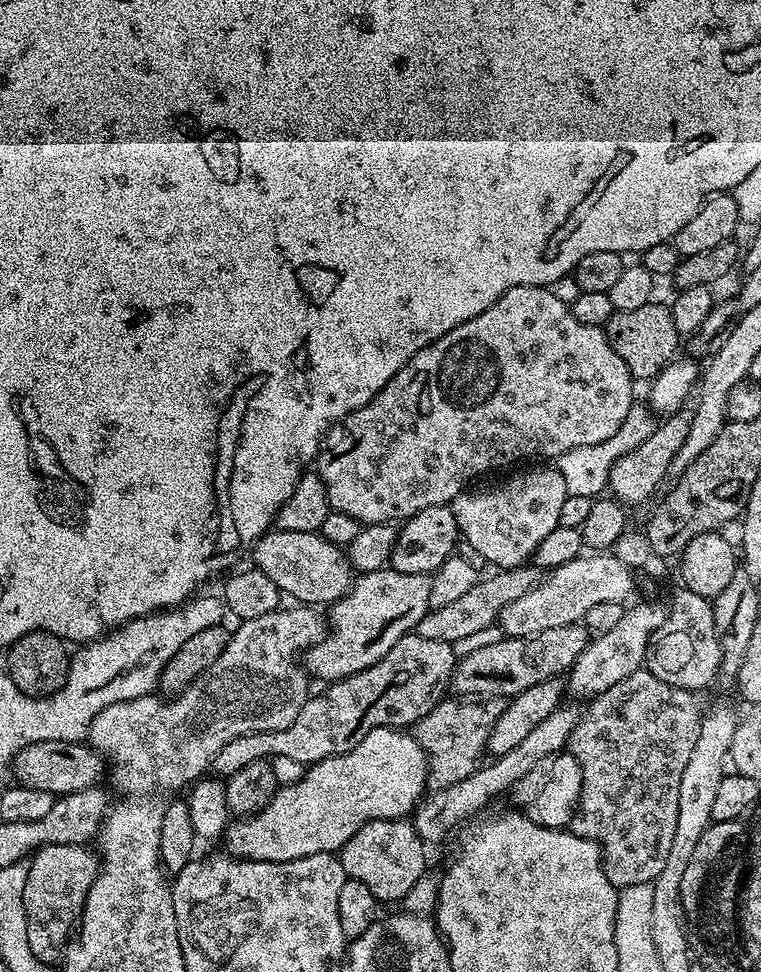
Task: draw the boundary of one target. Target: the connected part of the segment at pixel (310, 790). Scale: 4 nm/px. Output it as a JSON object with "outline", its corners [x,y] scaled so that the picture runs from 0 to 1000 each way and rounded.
{"outline":[[[493,749],[486,751],[486,755],[481,755],[481,759],[476,763],[470,763],[470,767],[465,767],[463,774],[456,774],[448,778],[435,778],[423,784],[409,787],[401,793],[397,800],[392,800],[392,805],[385,807],[375,807],[364,810],[363,815],[352,822],[352,826],[339,835],[332,835],[330,840],[310,842],[300,848],[297,855],[292,860],[292,867],[300,872],[298,876],[306,882],[318,885],[353,885],[355,887],[376,887],[377,885],[390,885],[392,883],[402,883],[407,879],[418,879],[419,877],[445,878],[447,872],[460,864],[465,857],[481,847],[482,844],[524,844],[535,841],[537,837],[545,836],[547,828],[557,822],[560,812],[562,811],[562,781],[555,772],[555,767],[549,767],[549,763],[531,751],[519,749]]]}

